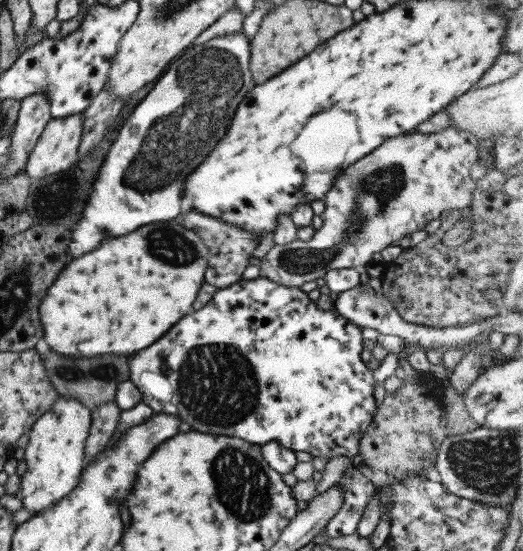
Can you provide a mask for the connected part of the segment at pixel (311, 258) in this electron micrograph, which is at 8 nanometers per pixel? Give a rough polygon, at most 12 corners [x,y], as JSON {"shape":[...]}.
{"shape":[[478,138],[385,140],[345,168],[306,242],[259,277],[296,286],[464,209]]}

